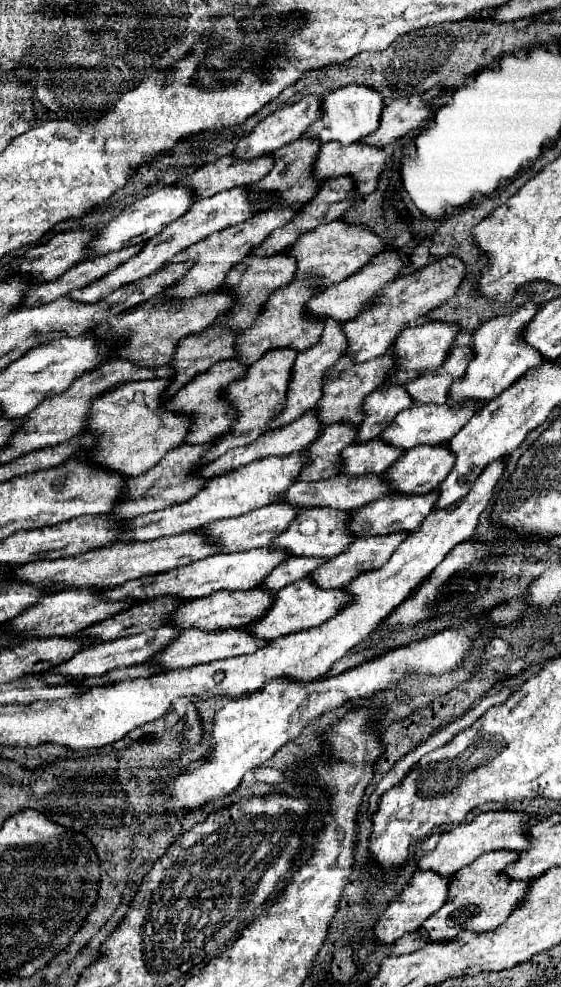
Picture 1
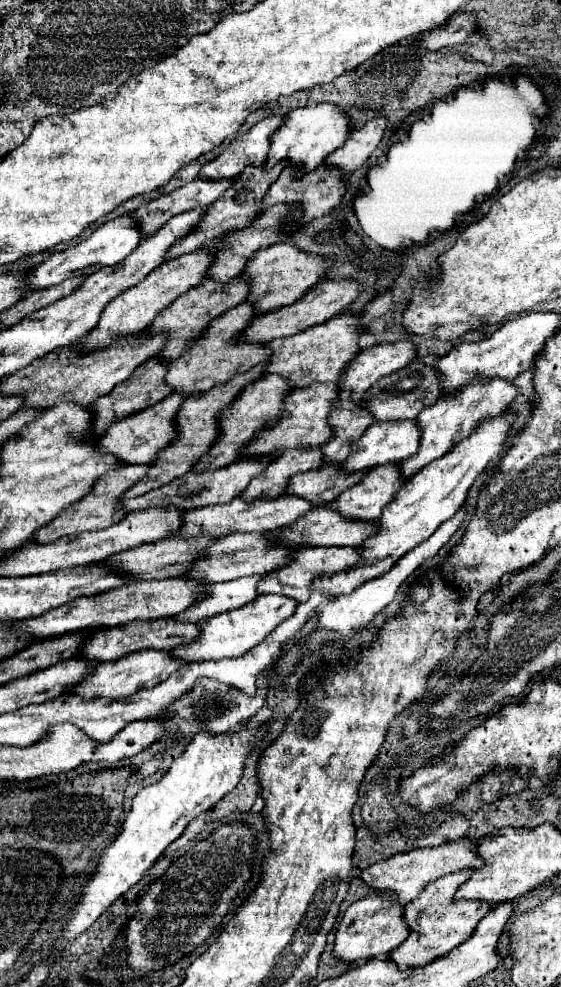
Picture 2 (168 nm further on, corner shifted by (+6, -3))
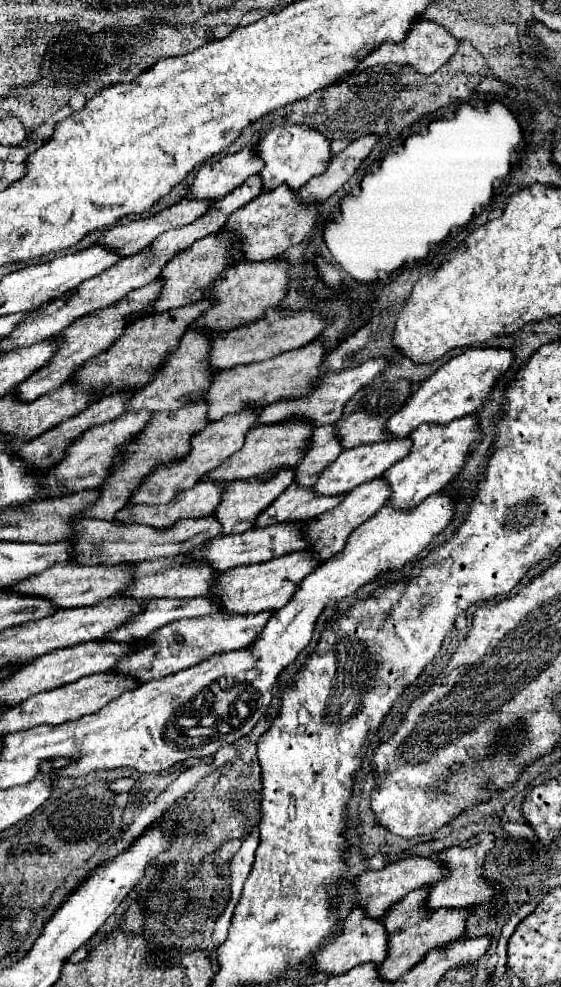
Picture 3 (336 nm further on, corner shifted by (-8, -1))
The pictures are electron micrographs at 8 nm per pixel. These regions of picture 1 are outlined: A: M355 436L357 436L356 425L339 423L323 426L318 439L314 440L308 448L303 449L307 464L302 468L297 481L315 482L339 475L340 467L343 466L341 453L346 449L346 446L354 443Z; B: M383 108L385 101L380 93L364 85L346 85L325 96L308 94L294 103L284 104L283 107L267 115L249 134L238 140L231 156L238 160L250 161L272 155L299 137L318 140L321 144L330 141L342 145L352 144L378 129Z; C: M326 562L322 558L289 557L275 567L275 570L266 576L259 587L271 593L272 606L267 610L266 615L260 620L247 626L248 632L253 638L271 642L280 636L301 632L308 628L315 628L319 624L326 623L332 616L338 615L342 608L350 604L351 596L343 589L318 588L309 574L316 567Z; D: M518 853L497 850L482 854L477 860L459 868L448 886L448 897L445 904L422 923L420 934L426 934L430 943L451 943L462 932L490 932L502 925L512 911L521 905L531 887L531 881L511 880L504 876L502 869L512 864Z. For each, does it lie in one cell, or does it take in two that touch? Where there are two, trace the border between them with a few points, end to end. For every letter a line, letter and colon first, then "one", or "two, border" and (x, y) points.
A: one
B: two, border (321, 96), (319, 98), (320, 114), (301, 136)
C: two, border (308, 577), (301, 577), (291, 581), (271, 593)
D: one

